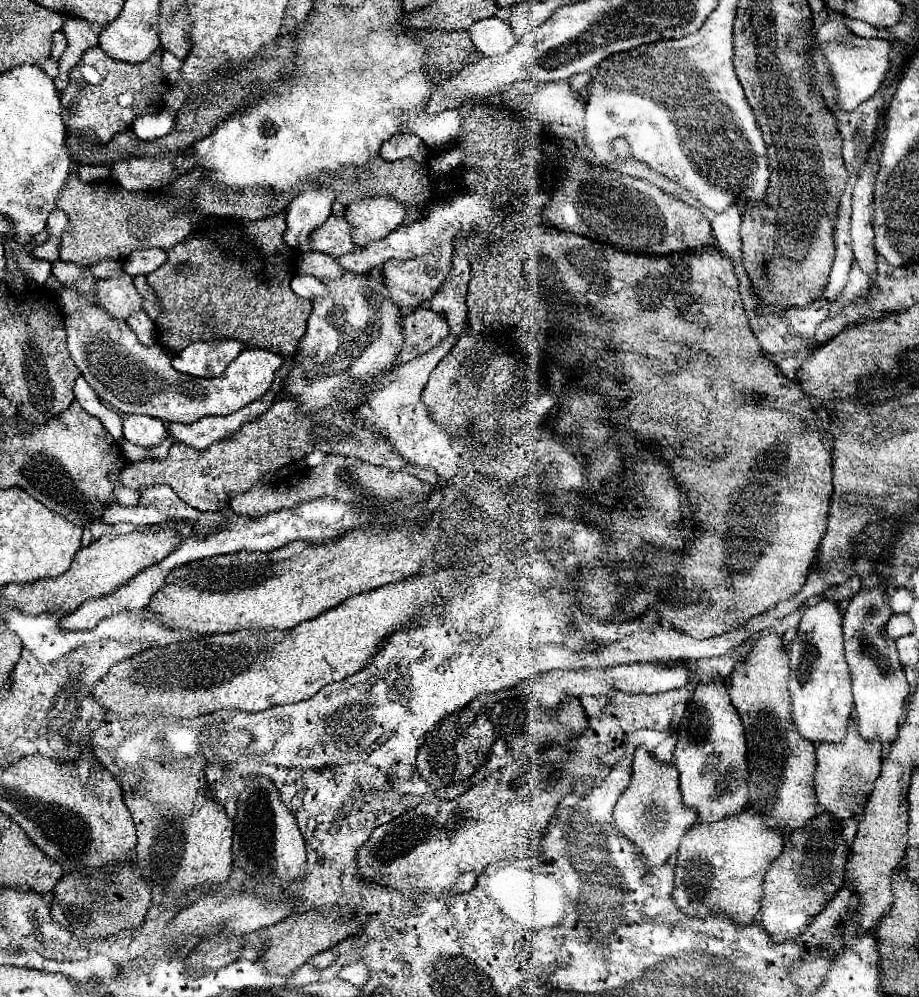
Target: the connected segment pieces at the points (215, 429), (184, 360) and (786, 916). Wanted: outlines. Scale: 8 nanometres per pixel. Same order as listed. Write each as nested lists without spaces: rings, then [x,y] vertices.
[[[284,361],[284,365],[280,367],[280,371],[276,373],[274,385],[270,387],[270,391],[260,401],[254,401],[254,403],[242,407],[240,411],[236,411],[236,413],[232,413],[228,417],[202,417],[202,419],[194,421],[192,425],[170,423],[168,425],[168,433],[176,441],[186,443],[188,447],[208,449],[210,443],[216,443],[216,441],[226,439],[230,433],[236,433],[242,427],[242,423],[252,421],[258,415],[262,415],[274,403],[274,397],[282,391],[284,379],[288,377],[288,371],[292,367],[294,367],[294,361]]]
[[[236,339],[192,343],[188,349],[174,355],[172,367],[194,377],[218,377],[224,373],[232,357],[236,357],[242,349],[244,343]]]
[[[826,811],[816,815],[804,829],[786,837],[780,857],[764,875],[764,897],[756,917],[772,943],[792,941],[804,933],[810,921],[838,893],[844,883],[842,871],[848,861],[848,851],[850,847],[842,839],[840,823],[836,823],[836,819],[832,819]]]

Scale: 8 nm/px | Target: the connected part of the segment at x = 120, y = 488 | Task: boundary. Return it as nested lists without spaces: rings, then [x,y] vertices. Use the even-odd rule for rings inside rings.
[[[118,473],[116,475],[111,475],[111,480],[114,481],[114,495],[117,502],[123,506],[135,506],[139,502],[139,493],[128,487],[124,487],[118,479]]]

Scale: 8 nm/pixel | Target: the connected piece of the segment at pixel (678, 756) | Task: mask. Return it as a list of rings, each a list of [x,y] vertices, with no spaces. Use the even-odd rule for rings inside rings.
[[[716,679],[712,683],[700,683],[696,687],[696,693],[692,701],[688,703],[684,719],[678,727],[678,743],[674,749],[674,761],[680,773],[682,801],[686,807],[698,813],[698,819],[702,823],[722,821],[722,819],[740,815],[744,811],[748,803],[748,759],[746,759],[746,747],[744,747],[744,727],[736,711],[732,711],[732,703],[730,703],[726,685],[722,681]]]

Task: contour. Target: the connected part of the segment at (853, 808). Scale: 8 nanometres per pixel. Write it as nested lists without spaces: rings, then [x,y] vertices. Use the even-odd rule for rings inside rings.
[[[850,721],[844,743],[820,743],[820,747],[816,747],[816,757],[818,771],[814,773],[814,793],[818,803],[838,821],[846,821],[850,817],[860,815],[872,793],[872,785],[880,775],[882,747],[878,743],[864,743],[864,739],[856,735],[856,723]]]

